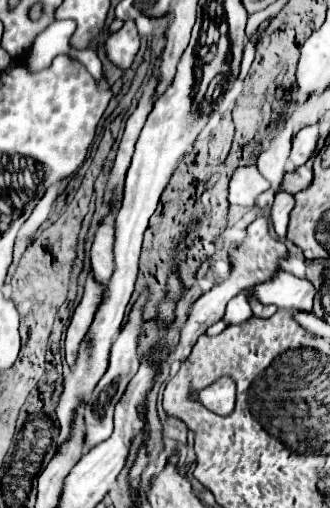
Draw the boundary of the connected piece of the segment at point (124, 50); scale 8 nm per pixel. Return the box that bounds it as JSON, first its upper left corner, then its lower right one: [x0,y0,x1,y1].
[106,22,140,70]

